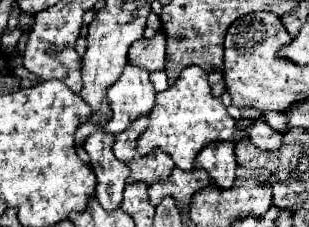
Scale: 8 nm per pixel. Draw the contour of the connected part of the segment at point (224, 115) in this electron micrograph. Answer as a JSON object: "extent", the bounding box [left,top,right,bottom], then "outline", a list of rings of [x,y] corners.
{"extent":[137,66,243,170],"outline":[[[189,66],[181,72],[177,82],[167,90],[157,94],[155,106],[149,114],[147,130],[137,138],[137,152],[145,156],[151,148],[161,148],[167,152],[181,170],[191,170],[195,156],[201,148],[209,142],[217,140],[231,140],[237,142],[243,132],[235,130],[237,120],[229,116],[227,108],[221,104],[219,98],[211,96],[211,88],[207,82],[207,72],[199,66]]]}

